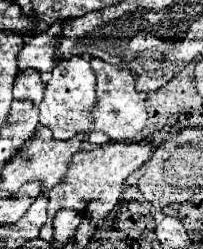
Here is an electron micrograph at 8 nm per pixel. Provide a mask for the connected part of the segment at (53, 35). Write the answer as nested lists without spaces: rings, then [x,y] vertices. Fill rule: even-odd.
[[[53,23],[47,31],[31,35],[17,55],[19,73],[27,69],[35,69],[37,73],[49,73],[55,67],[53,49],[59,41],[59,35],[61,35],[61,23]]]

